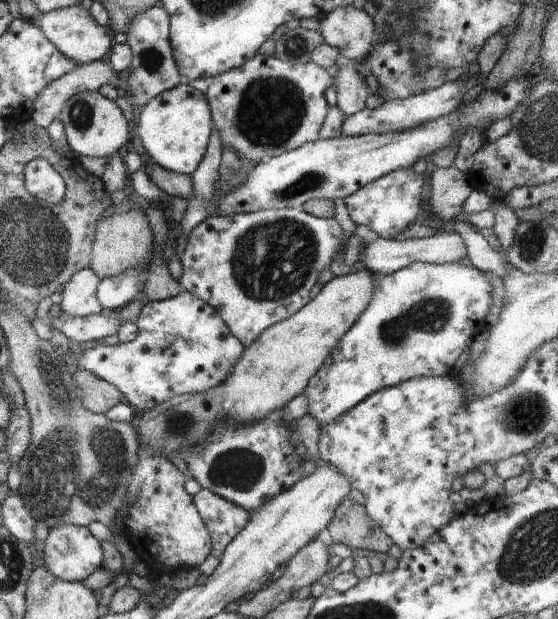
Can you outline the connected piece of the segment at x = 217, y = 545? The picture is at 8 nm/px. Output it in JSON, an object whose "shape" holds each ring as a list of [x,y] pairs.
{"shape":[[[202,488],[193,498],[194,506],[208,531],[211,538],[212,554],[220,558],[224,549],[230,541],[248,524],[250,515],[248,511],[238,505],[211,493],[208,489]]]}

